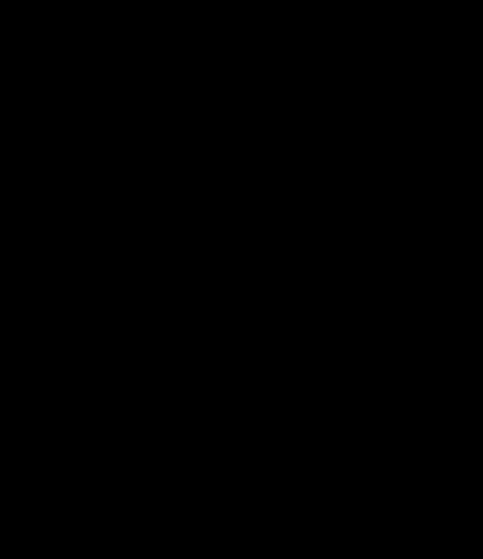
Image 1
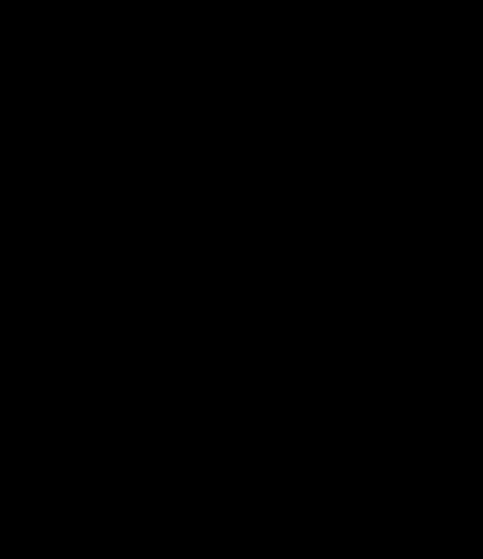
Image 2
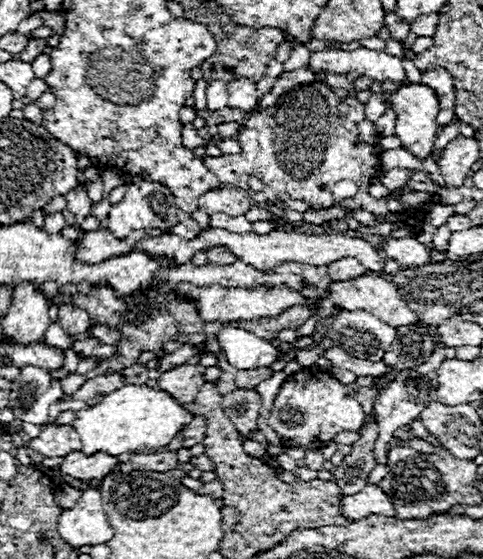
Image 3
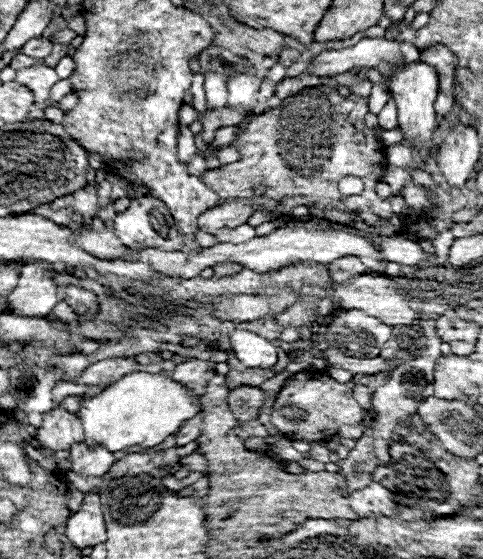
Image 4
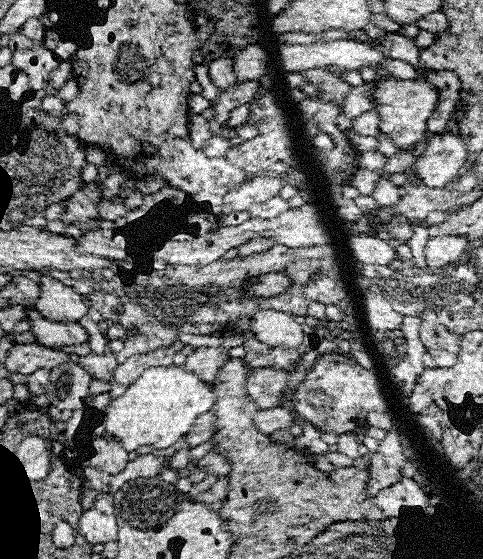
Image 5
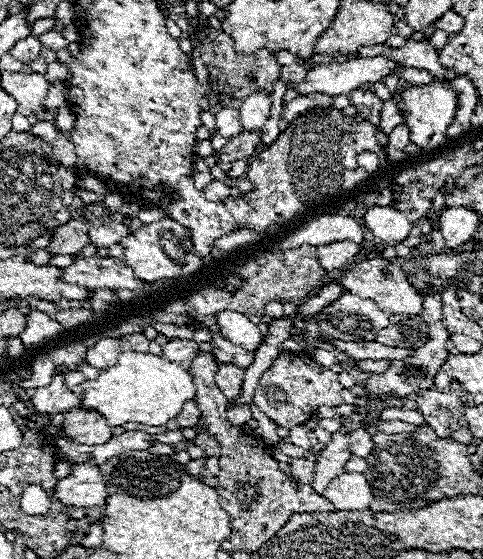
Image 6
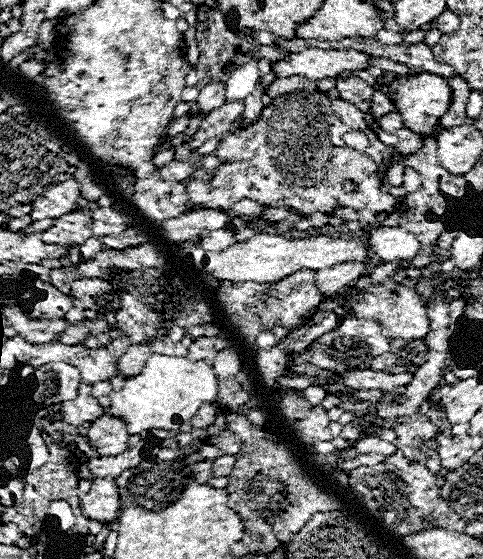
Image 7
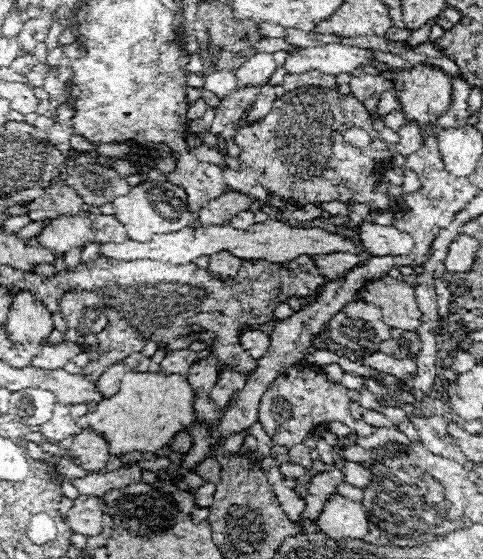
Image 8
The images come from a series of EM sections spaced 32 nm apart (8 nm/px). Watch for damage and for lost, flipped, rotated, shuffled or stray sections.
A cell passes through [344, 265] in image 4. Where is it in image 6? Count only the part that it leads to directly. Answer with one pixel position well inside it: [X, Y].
[334, 256]

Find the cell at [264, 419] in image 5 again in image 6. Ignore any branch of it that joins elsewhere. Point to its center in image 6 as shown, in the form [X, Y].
[237, 415]

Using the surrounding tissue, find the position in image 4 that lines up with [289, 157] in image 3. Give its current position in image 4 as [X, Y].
[296, 156]

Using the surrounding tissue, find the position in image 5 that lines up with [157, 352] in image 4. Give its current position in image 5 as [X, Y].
[170, 345]

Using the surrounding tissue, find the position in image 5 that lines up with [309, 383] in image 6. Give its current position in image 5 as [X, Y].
[354, 388]

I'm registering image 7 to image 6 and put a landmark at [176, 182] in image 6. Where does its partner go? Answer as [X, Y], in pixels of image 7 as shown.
[133, 164]

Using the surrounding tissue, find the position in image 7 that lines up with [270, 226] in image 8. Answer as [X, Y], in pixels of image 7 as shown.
[258, 244]

